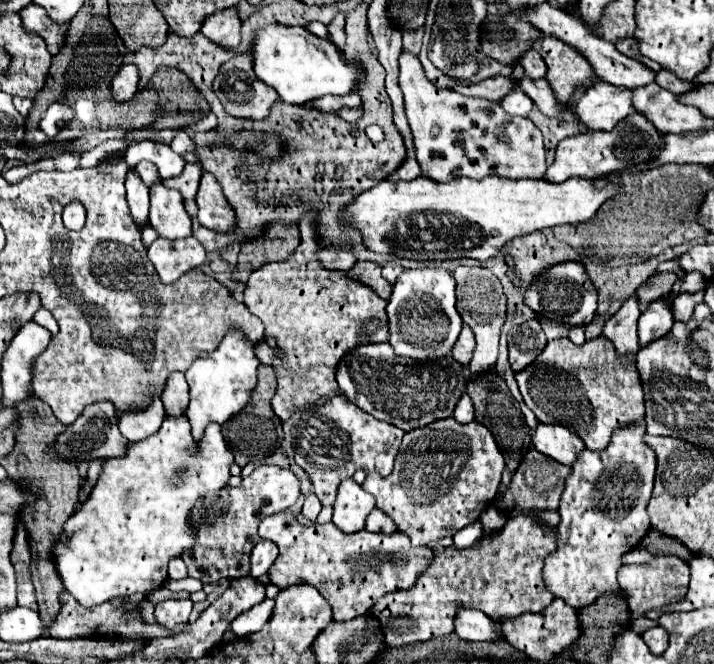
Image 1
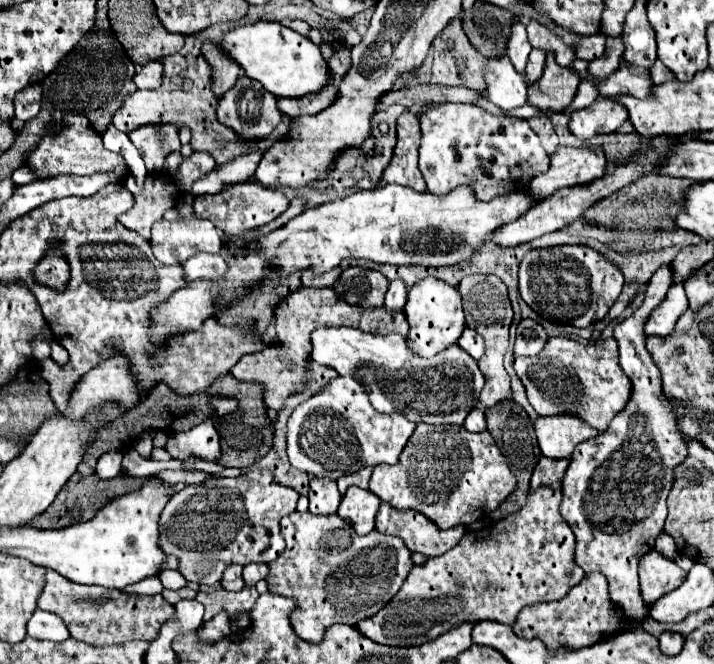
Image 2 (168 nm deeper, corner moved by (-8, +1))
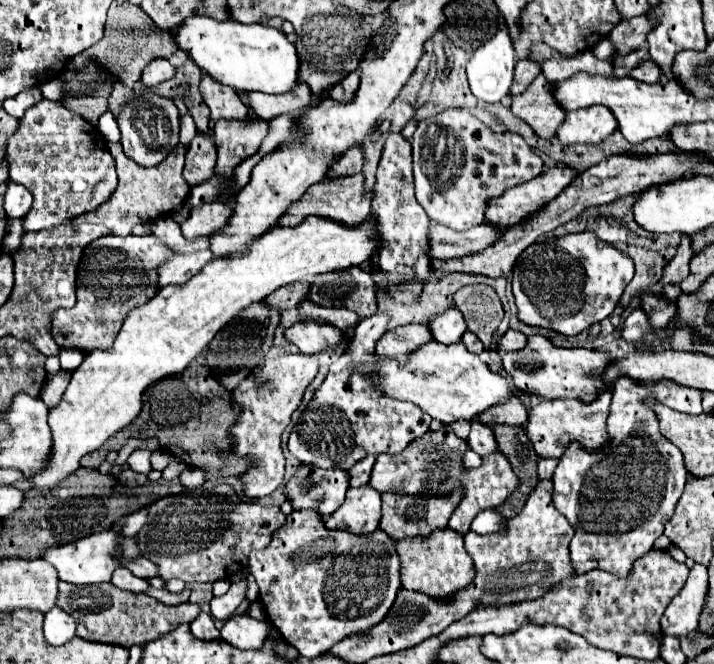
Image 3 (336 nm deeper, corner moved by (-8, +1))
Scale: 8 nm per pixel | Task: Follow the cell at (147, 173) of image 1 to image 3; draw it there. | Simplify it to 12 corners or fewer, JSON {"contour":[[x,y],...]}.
{"contour":[[146,94],[118,118],[124,154],[156,166],[178,144],[180,116]]}

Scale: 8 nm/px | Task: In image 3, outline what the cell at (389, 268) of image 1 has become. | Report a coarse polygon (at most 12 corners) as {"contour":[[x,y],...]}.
{"contour":[[364,318],[292,428],[316,468],[400,454],[432,418],[384,396],[352,362],[386,332]]}

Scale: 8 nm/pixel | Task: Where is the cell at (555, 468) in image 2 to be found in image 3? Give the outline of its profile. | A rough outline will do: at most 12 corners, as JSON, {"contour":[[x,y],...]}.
{"contour":[[538,460],[538,478],[550,480],[558,460]]}

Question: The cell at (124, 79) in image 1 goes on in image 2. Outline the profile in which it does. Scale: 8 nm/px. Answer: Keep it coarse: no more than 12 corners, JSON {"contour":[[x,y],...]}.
{"contour":[[152,60],[138,68],[138,88],[162,86],[162,62]]}

